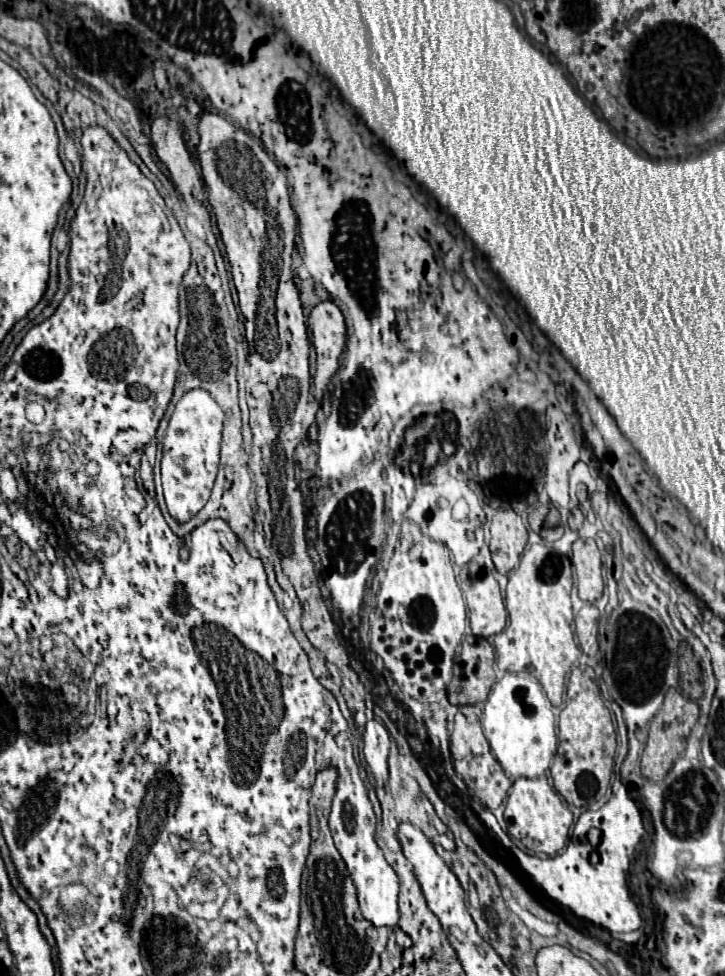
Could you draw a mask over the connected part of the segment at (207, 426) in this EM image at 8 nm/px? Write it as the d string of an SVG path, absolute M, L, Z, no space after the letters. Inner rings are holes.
M205 389L187 391L175 405L167 433L161 441L163 443L161 477L167 509L171 517L175 517L179 523L191 519L207 503L219 467L221 427L223 427L223 411Z

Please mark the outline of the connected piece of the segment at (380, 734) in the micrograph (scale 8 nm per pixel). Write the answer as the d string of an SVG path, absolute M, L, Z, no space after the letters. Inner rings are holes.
M367 721L363 743L367 765L371 767L377 783L383 785L383 781L387 779L387 755L389 755L389 733L385 725L379 721Z

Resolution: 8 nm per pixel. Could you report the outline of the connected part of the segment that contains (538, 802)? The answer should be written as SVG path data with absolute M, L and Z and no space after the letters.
M523 777L523 779L515 779L509 789L509 797L505 803L505 823L511 839L527 853L533 855L545 853L553 857L565 847L569 839L569 827L573 823L573 815L563 803L563 799L555 793L555 789L549 787L545 777L537 777L537 779Z

